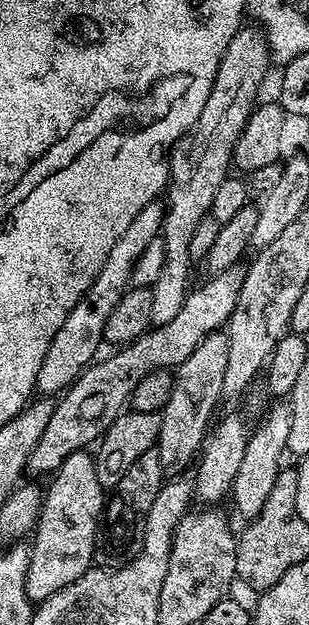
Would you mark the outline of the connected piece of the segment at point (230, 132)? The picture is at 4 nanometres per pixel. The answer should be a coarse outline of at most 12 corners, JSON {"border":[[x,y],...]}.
{"border":[[241,27],[171,146],[153,326],[190,292],[190,239],[258,104],[268,40]]}

